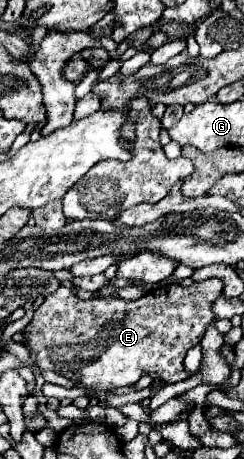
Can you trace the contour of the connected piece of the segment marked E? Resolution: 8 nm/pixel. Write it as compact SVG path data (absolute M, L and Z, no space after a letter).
M217 277L193 285L173 283L161 289L153 289L137 301L123 301L115 297L93 297L89 301L81 301L73 295L73 291L69 291L69 287L61 287L53 295L45 297L31 323L23 329L25 347L31 349L31 353L37 357L37 365L77 381L79 387L91 393L133 385L145 373L155 379L175 383L189 377L189 373L183 369L183 357L195 343L201 341L207 325L215 321L211 305L221 291L223 281Z

